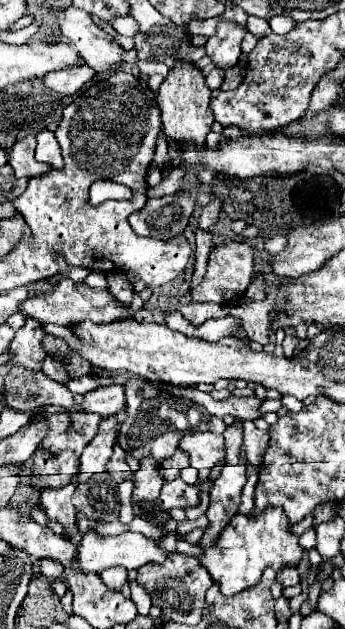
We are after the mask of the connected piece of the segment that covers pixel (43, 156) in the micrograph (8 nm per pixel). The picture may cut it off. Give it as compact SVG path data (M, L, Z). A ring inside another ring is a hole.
M42 130L36 134L38 146L36 146L36 160L38 162L46 162L52 168L62 168L62 156L60 156L60 148L58 142L54 138L54 134L50 130Z

